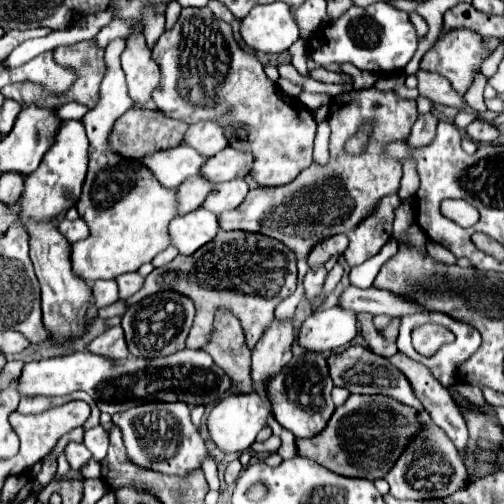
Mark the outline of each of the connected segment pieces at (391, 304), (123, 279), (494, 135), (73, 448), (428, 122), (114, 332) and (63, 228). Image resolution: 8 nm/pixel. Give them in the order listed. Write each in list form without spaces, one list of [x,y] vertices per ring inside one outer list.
[[[350,286],[342,298],[340,306],[354,310],[354,312],[366,312],[372,316],[378,314],[388,314],[388,316],[404,316],[404,314],[414,314],[414,312],[424,312],[422,308],[416,308],[416,304],[404,304],[404,300],[396,300],[392,292],[380,292],[376,288],[356,288]]]
[[[130,272],[130,274],[118,276],[116,282],[118,282],[118,290],[120,290],[120,300],[128,300],[132,294],[136,294],[142,288],[144,276],[140,276],[138,272]]]
[[[474,120],[468,128],[466,128],[466,134],[476,142],[476,144],[494,144],[498,138],[500,138],[500,132],[486,124],[484,120]]]
[[[70,442],[66,446],[66,458],[68,458],[72,470],[80,470],[92,458],[92,452],[86,446],[80,446],[80,444]]]
[[[422,114],[416,118],[414,126],[412,126],[412,132],[408,136],[408,142],[410,146],[426,146],[432,142],[434,134],[436,134],[436,124],[438,120],[432,116],[432,114]]]
[[[120,325],[108,328],[98,338],[94,338],[88,344],[88,350],[102,354],[102,356],[114,356],[114,358],[126,358],[130,354],[124,342],[124,331]]]
[[[76,218],[74,222],[70,222],[70,220],[62,220],[60,224],[58,224],[58,228],[60,228],[60,232],[66,236],[66,240],[70,242],[70,244],[74,244],[76,240],[84,240],[86,236],[88,236],[88,226],[86,226],[86,222],[82,220],[82,218]]]

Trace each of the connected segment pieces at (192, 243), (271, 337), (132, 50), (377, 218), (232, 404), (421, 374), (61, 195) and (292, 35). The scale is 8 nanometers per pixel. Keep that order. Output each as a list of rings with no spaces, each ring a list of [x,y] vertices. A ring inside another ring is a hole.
[[[198,208],[172,220],[170,224],[172,246],[176,246],[180,254],[194,254],[200,246],[214,240],[218,230],[220,230],[218,214],[206,208]]]
[[[274,318],[272,324],[266,328],[262,338],[252,350],[252,378],[254,388],[264,396],[264,380],[274,376],[288,364],[292,358],[292,346],[296,340],[294,320],[278,320]]]
[[[132,36],[122,52],[122,70],[128,82],[128,94],[136,108],[150,104],[152,88],[158,84],[158,68],[146,48],[144,36]]]
[[[398,194],[386,196],[384,204],[376,208],[356,232],[348,232],[348,266],[360,266],[372,256],[376,256],[382,246],[392,238],[392,222],[394,222],[394,210],[402,204]]]
[[[256,392],[230,394],[212,408],[208,416],[208,430],[216,446],[222,448],[224,452],[244,452],[254,444],[256,434],[266,426],[266,422],[268,422],[268,406]]]
[[[398,352],[388,360],[396,364],[396,368],[400,368],[408,376],[408,380],[412,380],[412,390],[416,392],[416,396],[420,396],[420,402],[424,404],[424,410],[430,414],[432,422],[446,432],[446,436],[454,442],[458,454],[464,456],[468,444],[468,428],[458,404],[448,394],[448,390],[422,364],[408,360],[404,354]]]
[[[66,120],[56,134],[56,144],[46,152],[36,172],[26,176],[22,192],[22,218],[52,220],[60,212],[76,206],[88,170],[88,138],[82,120]]]
[[[272,2],[252,8],[242,20],[240,34],[250,48],[272,54],[288,50],[300,38],[300,28],[288,4]]]

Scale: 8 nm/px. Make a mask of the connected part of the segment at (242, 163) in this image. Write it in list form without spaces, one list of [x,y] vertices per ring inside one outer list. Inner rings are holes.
[[[228,146],[220,150],[216,156],[208,158],[208,164],[204,164],[204,170],[200,170],[200,174],[214,182],[246,178],[252,170],[252,160],[254,156],[250,152],[242,152]]]

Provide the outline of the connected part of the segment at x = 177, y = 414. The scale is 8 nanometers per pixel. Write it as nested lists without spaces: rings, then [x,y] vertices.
[[[142,404],[112,416],[112,422],[122,430],[124,446],[134,464],[158,470],[162,474],[188,474],[200,468],[206,456],[206,444],[200,432],[190,422],[188,404]]]

